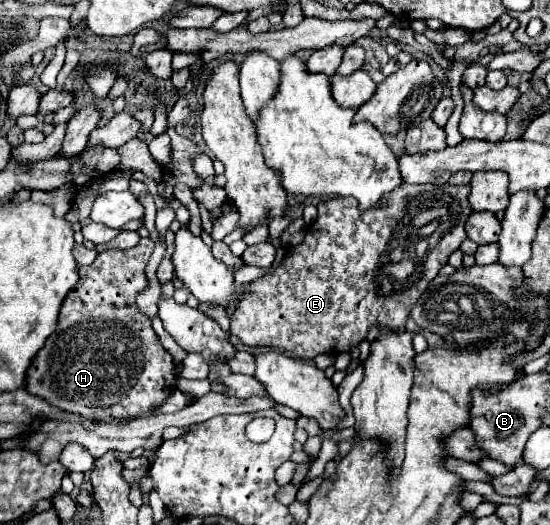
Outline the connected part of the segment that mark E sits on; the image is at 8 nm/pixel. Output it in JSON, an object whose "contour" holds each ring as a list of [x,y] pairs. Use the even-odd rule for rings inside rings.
{"contour":[[[401,184],[383,196],[379,208],[371,210],[359,210],[351,196],[319,202],[319,216],[305,228],[303,242],[289,246],[279,268],[245,288],[243,300],[231,316],[231,334],[253,348],[277,348],[301,360],[313,360],[317,354],[349,352],[351,346],[365,340],[371,326],[403,328],[421,290],[467,238],[465,222],[473,212],[469,192],[471,184]],[[409,244],[413,244],[413,260],[407,256]]]}

